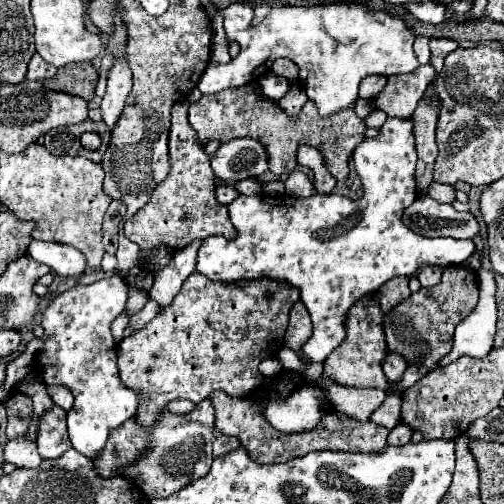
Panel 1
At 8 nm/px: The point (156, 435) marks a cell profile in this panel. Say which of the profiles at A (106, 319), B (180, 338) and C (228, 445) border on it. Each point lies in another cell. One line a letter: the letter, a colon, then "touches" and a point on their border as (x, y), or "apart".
A: touches (108, 435)
B: touches (155, 420)
C: touches (211, 444)

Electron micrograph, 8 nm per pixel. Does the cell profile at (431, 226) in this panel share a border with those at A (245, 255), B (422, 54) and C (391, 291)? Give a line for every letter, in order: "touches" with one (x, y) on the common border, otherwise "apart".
A: touches (427, 236)
B: apart
C: apart

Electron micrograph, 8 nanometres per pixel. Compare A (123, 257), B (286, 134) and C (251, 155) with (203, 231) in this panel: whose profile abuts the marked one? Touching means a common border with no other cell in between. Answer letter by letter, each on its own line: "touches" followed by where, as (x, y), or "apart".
A: touches (129, 238)
B: touches (191, 127)
C: touches (211, 168)

